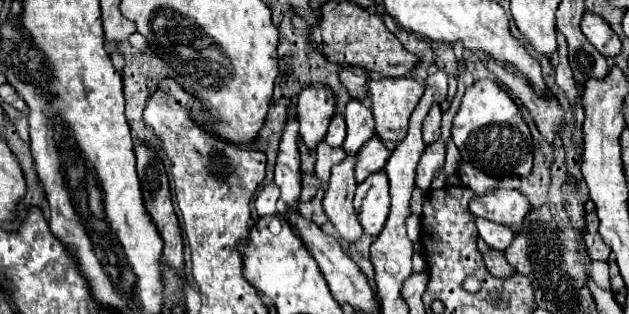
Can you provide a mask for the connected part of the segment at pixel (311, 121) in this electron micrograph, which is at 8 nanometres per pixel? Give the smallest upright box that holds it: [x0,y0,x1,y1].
[296,87,336,149]

